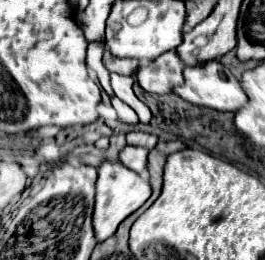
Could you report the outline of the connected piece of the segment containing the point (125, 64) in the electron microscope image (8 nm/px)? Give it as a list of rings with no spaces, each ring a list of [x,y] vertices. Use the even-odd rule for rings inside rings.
[[[105,50],[105,54],[103,54],[103,64],[105,64],[105,68],[109,72],[117,72],[121,76],[131,76],[131,78],[137,76],[137,70],[141,66],[139,60],[133,60],[133,58],[115,58],[115,56],[111,56],[109,50]]]

